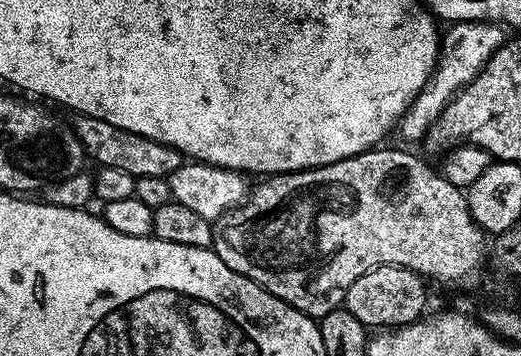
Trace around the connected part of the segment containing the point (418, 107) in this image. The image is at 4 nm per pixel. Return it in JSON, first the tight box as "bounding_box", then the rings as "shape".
{"bounding_box":[397,20,505,141],"shape":[[[461,20],[452,23],[448,28],[451,29],[442,33],[439,60],[431,71],[431,79],[419,91],[417,98],[397,125],[397,132],[407,140],[422,141],[445,110],[447,103],[477,76],[485,62],[489,62],[491,55],[505,42],[504,29],[498,24],[481,20]]]}

